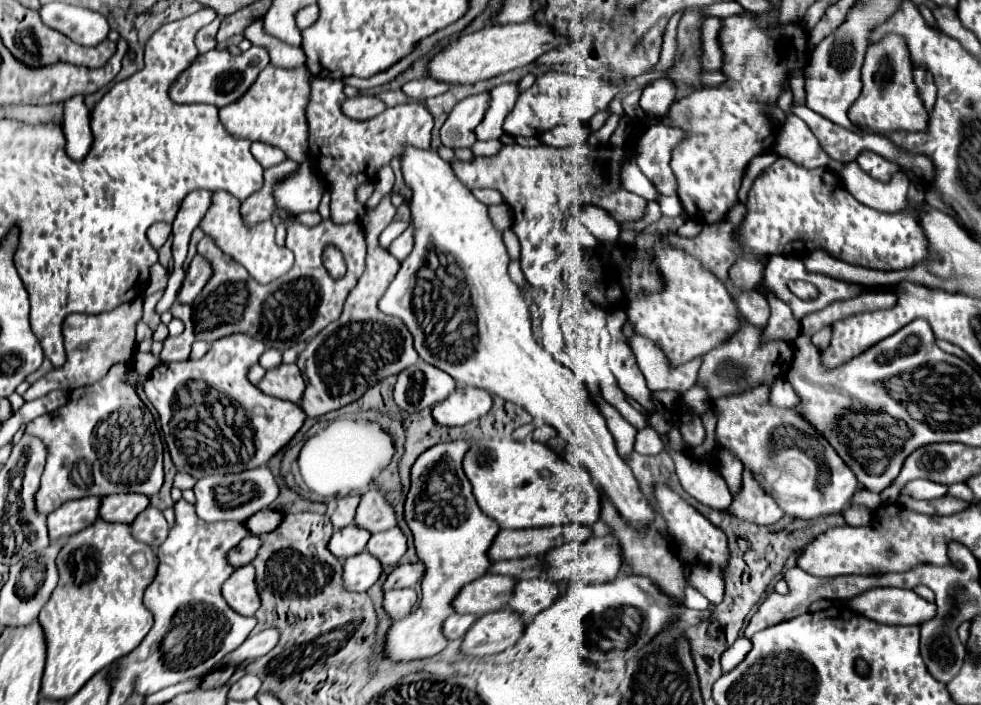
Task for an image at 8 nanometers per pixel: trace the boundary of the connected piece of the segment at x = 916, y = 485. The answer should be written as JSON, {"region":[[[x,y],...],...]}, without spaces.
{"region":[[[914,479],[910,481],[902,493],[910,495],[912,499],[934,499],[934,497],[942,497],[946,493],[948,487],[928,481],[928,479]]]}

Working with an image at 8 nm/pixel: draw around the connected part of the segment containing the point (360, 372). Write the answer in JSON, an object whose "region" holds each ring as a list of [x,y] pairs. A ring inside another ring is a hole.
{"region":[[[376,239],[368,241],[366,271],[358,285],[350,291],[344,313],[320,331],[320,335],[316,335],[300,355],[310,385],[310,389],[302,395],[302,409],[308,417],[320,417],[328,411],[340,409],[360,399],[366,389],[374,387],[384,377],[398,375],[420,361],[408,327],[404,327],[400,319],[384,315],[376,305],[376,295],[386,291],[390,281],[396,277],[398,267],[400,263],[386,249],[380,249]]]}

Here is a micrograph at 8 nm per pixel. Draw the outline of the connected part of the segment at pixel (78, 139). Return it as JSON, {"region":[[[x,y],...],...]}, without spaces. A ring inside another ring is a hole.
{"region":[[[76,95],[72,99],[66,99],[64,103],[64,135],[66,135],[66,151],[72,155],[72,159],[80,161],[88,153],[92,145],[92,131],[90,131],[90,111],[84,103],[86,95]]]}

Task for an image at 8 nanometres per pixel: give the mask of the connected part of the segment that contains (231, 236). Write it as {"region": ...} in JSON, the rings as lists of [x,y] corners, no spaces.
{"region":[[[214,191],[212,193],[212,205],[206,211],[204,219],[200,221],[200,229],[206,235],[210,235],[226,255],[230,255],[234,261],[244,265],[246,271],[258,283],[272,283],[272,279],[278,279],[280,275],[288,273],[288,269],[294,265],[292,251],[276,245],[272,221],[262,221],[262,223],[248,227],[246,223],[242,223],[240,201],[232,199],[232,195],[228,195],[226,191]]]}

